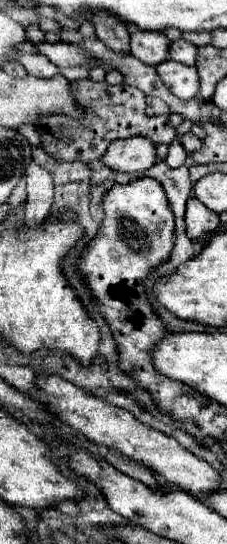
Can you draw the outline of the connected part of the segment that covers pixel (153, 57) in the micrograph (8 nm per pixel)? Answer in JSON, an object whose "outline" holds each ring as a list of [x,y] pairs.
{"outline":[[[135,32],[131,34],[131,54],[143,64],[157,66],[167,60],[169,38],[163,32]]]}

